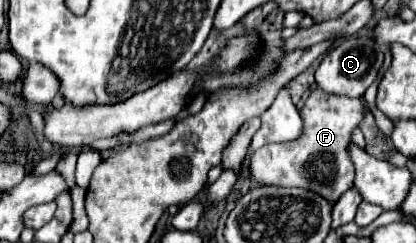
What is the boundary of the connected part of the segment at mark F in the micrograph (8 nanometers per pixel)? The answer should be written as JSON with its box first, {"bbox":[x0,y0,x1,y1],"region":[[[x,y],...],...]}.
{"bbox":[251,89,363,201],"region":[[[315,89],[303,109],[299,111],[303,119],[303,135],[297,141],[281,145],[265,145],[251,157],[251,175],[259,185],[275,187],[305,187],[331,201],[337,201],[341,193],[353,187],[355,169],[347,155],[347,143],[351,131],[363,119],[363,99],[347,99],[339,95],[329,95],[321,89]]]}

